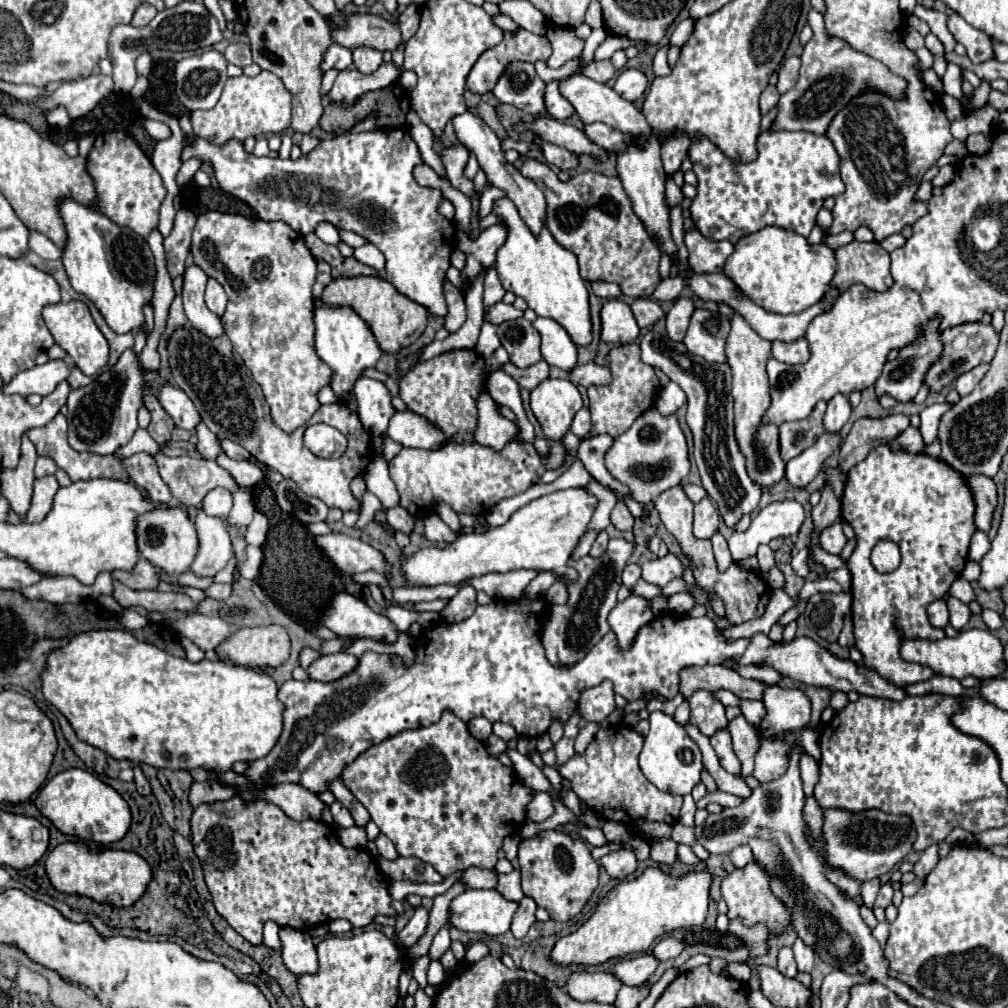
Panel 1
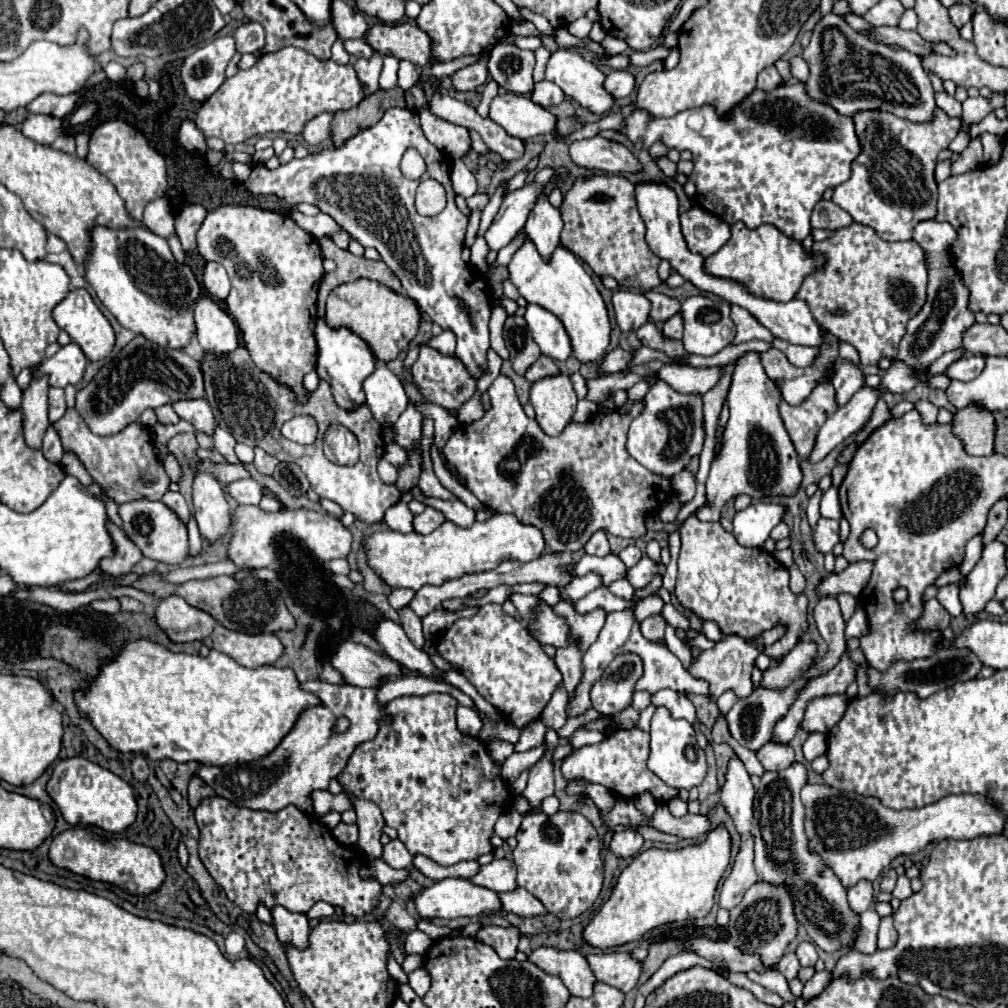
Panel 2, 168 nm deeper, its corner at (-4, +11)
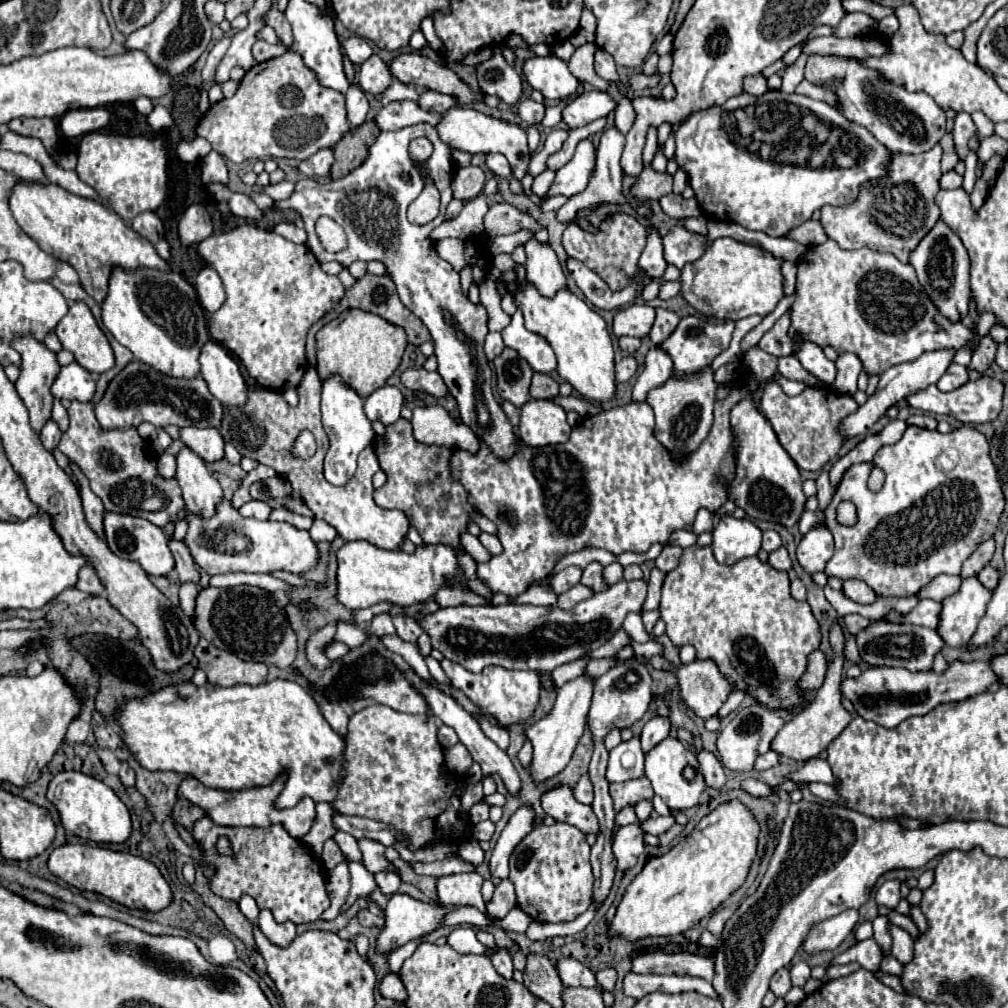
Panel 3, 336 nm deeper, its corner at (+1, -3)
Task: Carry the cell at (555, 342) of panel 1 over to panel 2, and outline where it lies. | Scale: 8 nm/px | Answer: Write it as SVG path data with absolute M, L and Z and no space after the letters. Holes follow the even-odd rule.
M528 304L524 320L528 324L528 330L532 332L534 342L540 346L542 354L550 356L552 360L566 360L572 354L570 338L562 322L552 312L540 308L538 304Z

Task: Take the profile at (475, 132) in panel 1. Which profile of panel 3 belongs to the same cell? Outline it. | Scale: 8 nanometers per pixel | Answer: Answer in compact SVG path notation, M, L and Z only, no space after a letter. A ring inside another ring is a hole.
M531 238L525 244L525 252L527 252L525 262L527 282L531 282L547 298L555 296L557 290L565 288L565 274L549 242L539 242Z

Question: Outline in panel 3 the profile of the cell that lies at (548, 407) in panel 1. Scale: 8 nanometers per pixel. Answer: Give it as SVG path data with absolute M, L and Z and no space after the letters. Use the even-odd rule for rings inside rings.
M529 400L521 406L519 436L529 446L547 446L567 442L571 426L567 412L553 400Z

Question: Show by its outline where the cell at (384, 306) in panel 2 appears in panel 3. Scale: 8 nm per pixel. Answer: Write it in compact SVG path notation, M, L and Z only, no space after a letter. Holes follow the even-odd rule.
M349 308L317 332L319 378L323 380L327 374L339 374L349 386L355 386L355 390L359 390L359 396L367 398L371 390L383 386L387 378L397 370L405 348L407 334L401 326L395 326L373 312Z

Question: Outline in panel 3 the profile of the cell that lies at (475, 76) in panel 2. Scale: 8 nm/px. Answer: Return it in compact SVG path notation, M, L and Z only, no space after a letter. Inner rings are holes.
M425 90L419 98L419 106L427 112L447 112L451 108L457 106L457 98L449 96L449 94L441 94L441 92L433 92L433 90Z

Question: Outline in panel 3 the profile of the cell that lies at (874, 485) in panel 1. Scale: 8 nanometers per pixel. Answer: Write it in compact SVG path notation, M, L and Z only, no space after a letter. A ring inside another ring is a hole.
M909 426L903 438L897 444L883 446L871 464L853 464L841 478L831 504L825 508L827 528L835 538L835 554L827 562L825 574L841 580L859 578L881 598L913 596L939 574L959 574L973 550L995 534L1003 508L1005 496L983 434L969 426L961 426L949 434ZM873 464L885 472L885 484L879 492L867 488ZM845 500L857 508L857 522L853 526L839 524L835 518L837 506Z

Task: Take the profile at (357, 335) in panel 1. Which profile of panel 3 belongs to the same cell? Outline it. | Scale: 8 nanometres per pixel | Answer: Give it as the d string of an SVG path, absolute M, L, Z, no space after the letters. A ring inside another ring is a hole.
M331 374L323 380L321 392L321 412L323 412L323 428L329 434L331 448L325 456L325 480L333 486L345 486L357 468L357 454L375 442L375 432L371 422L363 414L363 398L341 380L339 374Z

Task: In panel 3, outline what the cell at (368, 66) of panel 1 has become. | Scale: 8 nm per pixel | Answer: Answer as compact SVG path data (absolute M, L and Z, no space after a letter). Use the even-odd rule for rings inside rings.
M351 84L345 94L345 102L347 102L347 118L351 122L351 128L357 128L359 124L365 122L369 112L369 102L365 98L365 92L357 84Z

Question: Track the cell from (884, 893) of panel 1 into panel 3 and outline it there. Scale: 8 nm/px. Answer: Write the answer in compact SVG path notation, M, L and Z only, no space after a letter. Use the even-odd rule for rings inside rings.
M887 880L875 894L875 900L879 906L887 906L887 908L895 908L901 900L899 896L899 880Z

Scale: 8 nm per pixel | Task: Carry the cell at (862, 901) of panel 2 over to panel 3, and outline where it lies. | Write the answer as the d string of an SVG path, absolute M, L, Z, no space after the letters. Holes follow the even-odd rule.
M845 910L833 918L827 918L819 924L815 924L803 942L803 948L807 952L821 952L821 950L835 950L855 928L859 920L857 910Z

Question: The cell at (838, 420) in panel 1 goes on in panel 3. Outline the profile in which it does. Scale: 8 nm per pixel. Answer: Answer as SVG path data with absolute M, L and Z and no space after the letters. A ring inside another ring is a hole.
M841 354L835 364L837 364L837 378L833 382L833 388L837 390L837 394L853 396L857 392L859 372L863 370L861 360L855 354Z

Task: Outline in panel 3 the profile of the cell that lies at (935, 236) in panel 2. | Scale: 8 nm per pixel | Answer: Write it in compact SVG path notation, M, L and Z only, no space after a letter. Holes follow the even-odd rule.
M937 222L933 230L919 242L919 246L909 256L911 266L917 272L917 278L925 292L929 294L931 302L937 306L939 314L951 322L959 322L963 316L969 314L969 256L965 246L961 244L959 236L949 230L945 222Z

